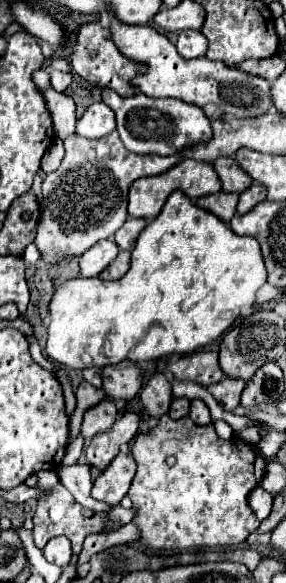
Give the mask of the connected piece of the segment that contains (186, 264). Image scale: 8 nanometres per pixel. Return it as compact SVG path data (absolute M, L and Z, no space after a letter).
M176 190L169 195L161 213L141 231L131 253L131 267L123 279L103 281L99 277L77 277L57 287L49 305L51 323L45 353L69 369L105 367L125 359L141 363L167 353L195 353L217 341L239 317L241 307L255 303L255 293L265 281L267 269L257 239L237 235L217 215L197 207L185 193Z

